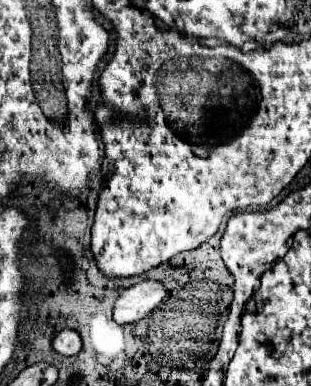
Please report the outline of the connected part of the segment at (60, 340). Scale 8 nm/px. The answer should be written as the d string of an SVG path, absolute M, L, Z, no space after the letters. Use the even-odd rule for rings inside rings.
M66 328L52 340L52 346L64 356L76 356L82 350L82 338L78 336L78 332Z

